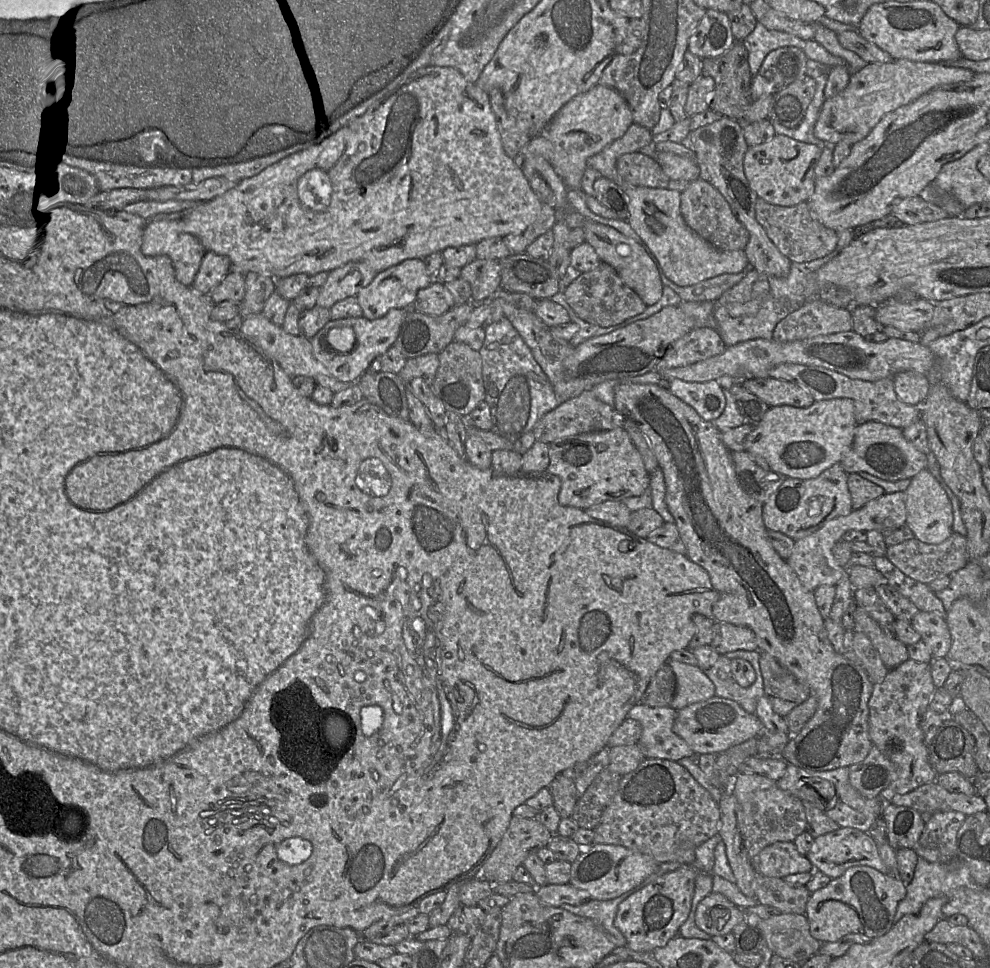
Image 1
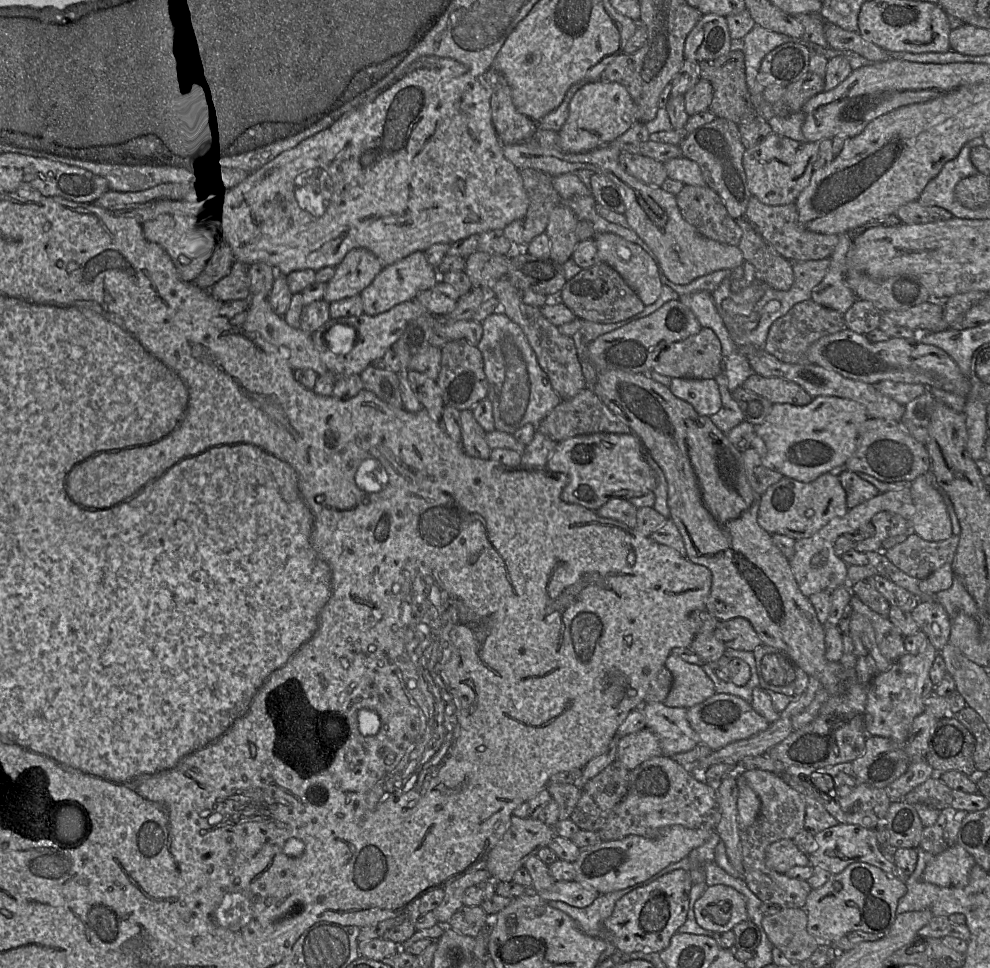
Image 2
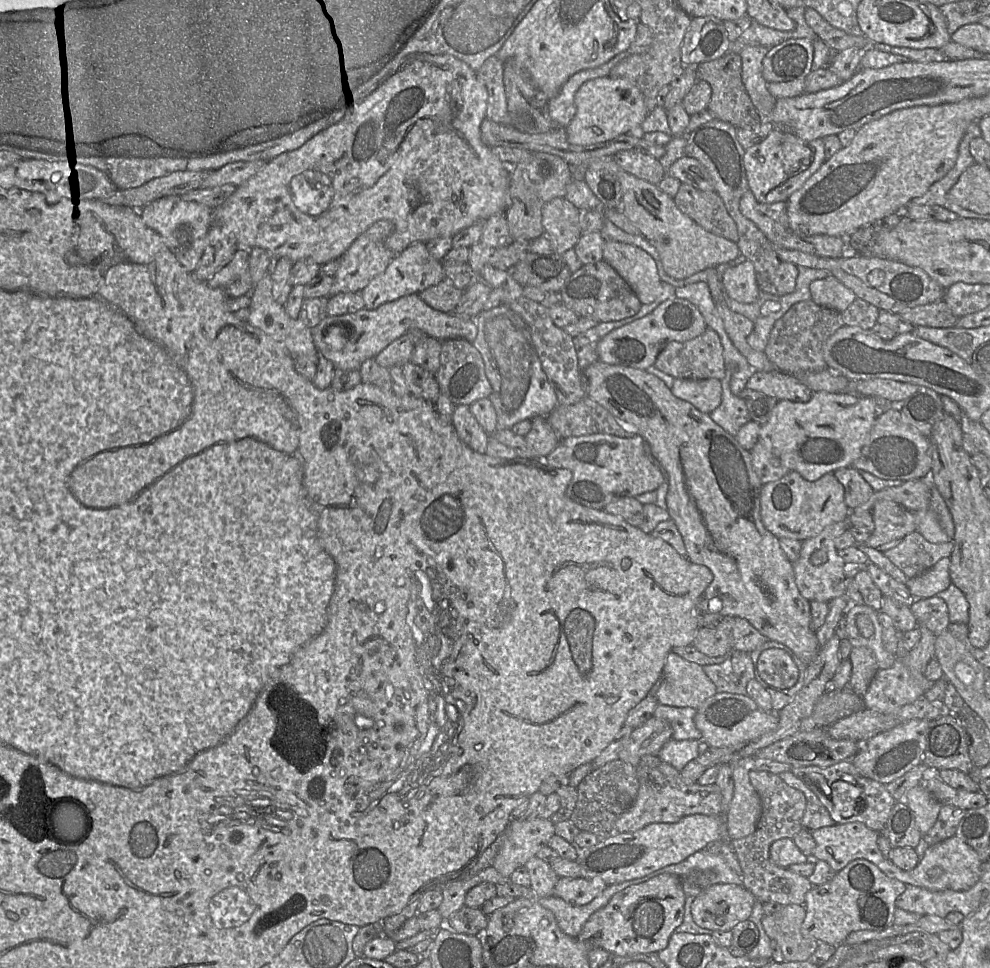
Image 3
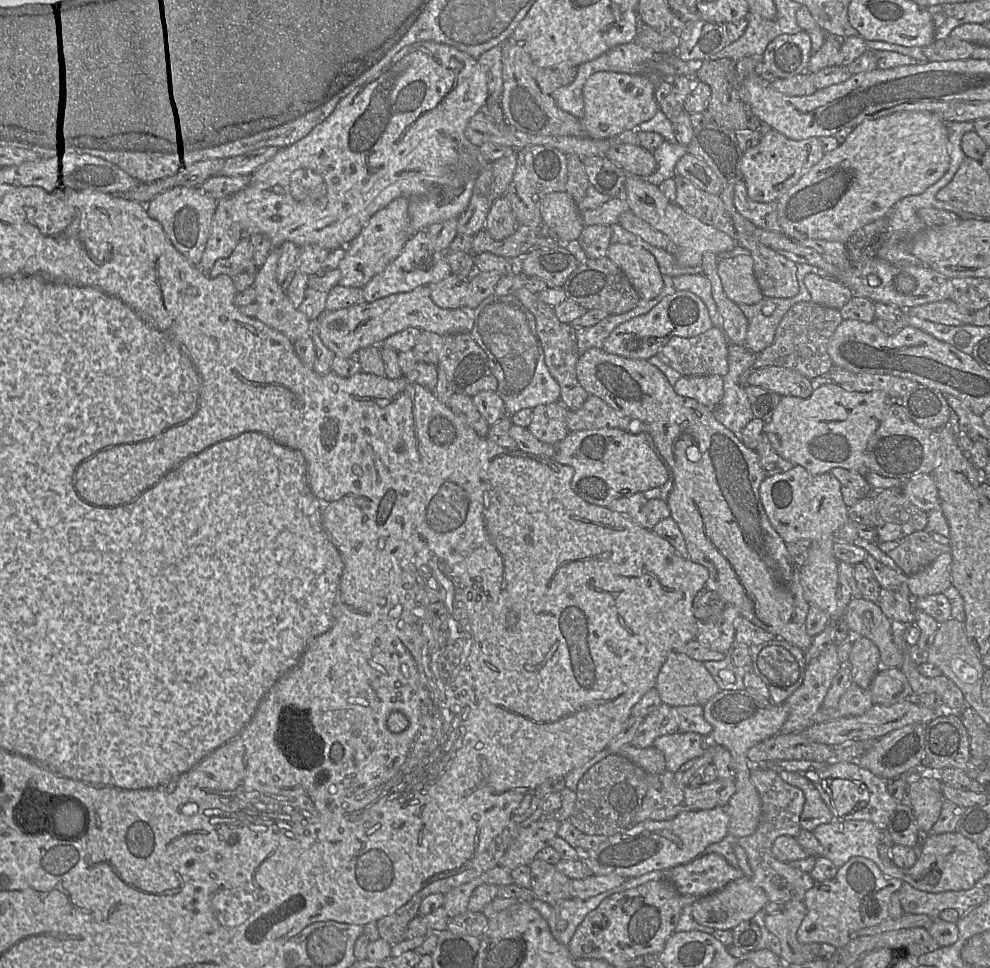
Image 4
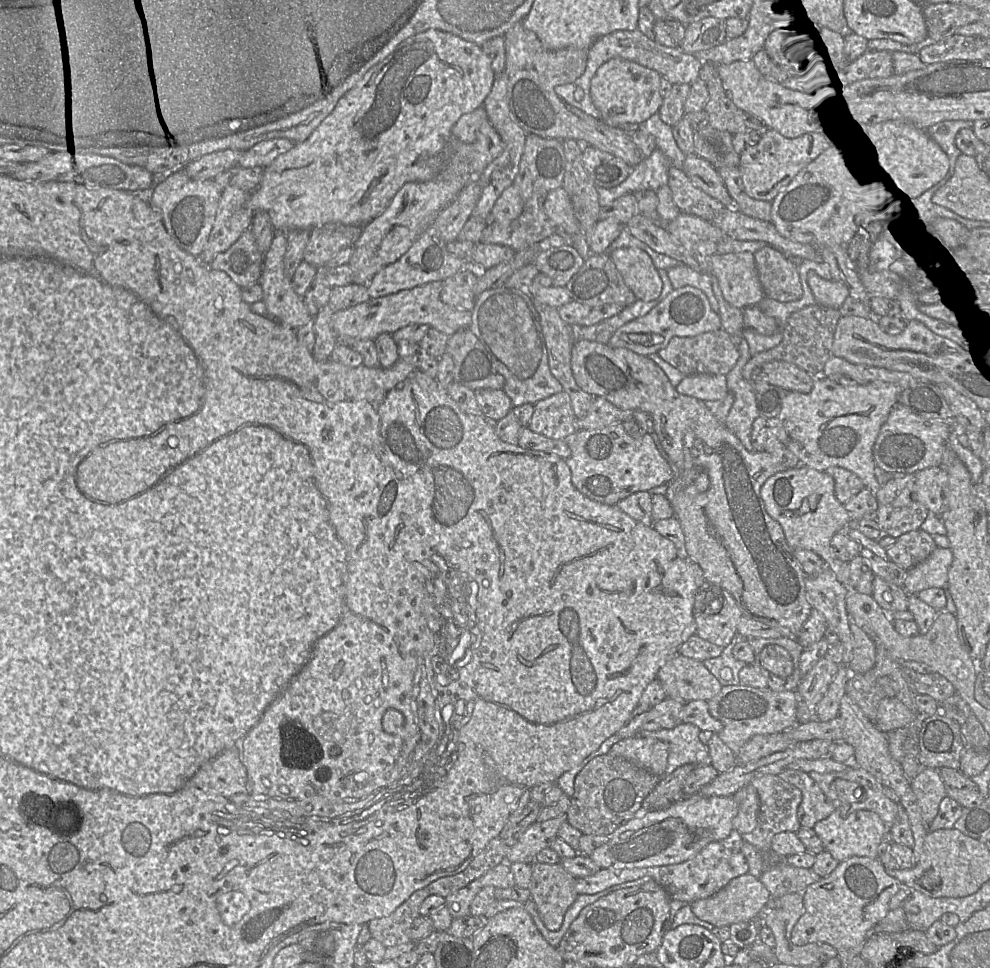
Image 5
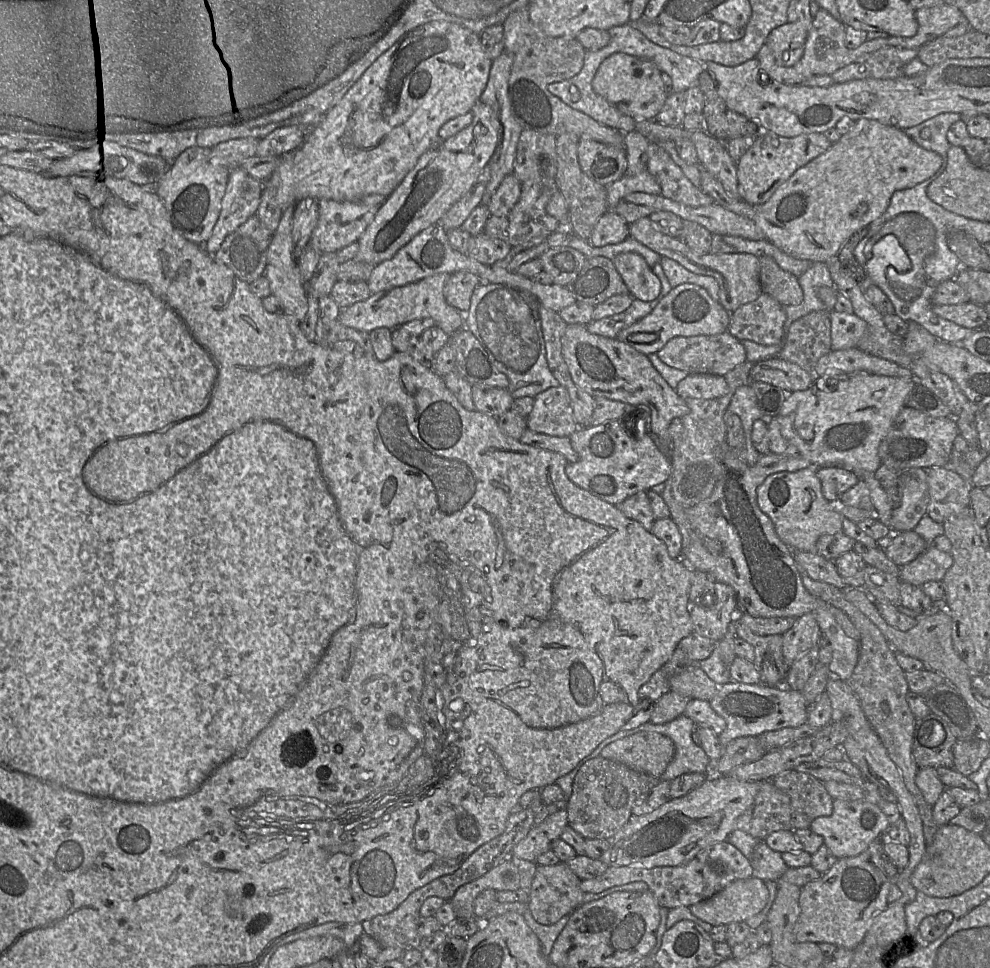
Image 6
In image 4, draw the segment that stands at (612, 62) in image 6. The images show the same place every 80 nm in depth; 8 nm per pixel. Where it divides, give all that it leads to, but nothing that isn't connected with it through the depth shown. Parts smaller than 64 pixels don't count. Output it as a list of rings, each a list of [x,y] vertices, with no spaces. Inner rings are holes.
[[[601,71],[592,74],[582,89],[584,114],[581,127],[587,137],[593,139],[613,138],[626,130],[637,130],[639,125],[650,120],[659,109],[655,99],[656,86],[646,75]]]

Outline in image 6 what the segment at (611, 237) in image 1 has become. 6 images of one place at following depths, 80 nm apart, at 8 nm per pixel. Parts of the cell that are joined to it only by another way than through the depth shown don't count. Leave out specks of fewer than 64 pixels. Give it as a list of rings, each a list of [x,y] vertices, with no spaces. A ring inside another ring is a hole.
[[[621,253],[612,261],[634,298],[652,301],[659,296],[661,281],[640,254]]]

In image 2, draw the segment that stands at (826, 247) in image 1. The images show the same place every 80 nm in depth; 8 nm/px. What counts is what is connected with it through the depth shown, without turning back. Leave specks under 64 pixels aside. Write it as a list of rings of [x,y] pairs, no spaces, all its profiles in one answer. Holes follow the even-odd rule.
[[[752,195],[747,205],[746,218],[778,254],[791,262],[829,258],[839,241],[837,234],[821,234],[806,229],[799,222],[795,203],[771,206]]]

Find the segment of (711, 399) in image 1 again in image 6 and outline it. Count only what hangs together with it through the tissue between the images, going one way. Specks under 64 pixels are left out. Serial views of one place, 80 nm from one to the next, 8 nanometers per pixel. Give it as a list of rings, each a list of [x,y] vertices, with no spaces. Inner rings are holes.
[[[689,373],[676,387],[676,392],[684,399],[713,399],[724,396],[728,391],[725,376],[710,373]]]

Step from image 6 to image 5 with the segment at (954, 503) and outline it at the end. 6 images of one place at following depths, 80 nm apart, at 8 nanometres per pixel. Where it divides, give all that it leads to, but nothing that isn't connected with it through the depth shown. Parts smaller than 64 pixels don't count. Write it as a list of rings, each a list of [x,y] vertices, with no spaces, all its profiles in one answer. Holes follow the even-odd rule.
[[[938,466],[917,471],[914,475],[915,483],[911,498],[941,518],[943,490],[948,479],[947,473]]]

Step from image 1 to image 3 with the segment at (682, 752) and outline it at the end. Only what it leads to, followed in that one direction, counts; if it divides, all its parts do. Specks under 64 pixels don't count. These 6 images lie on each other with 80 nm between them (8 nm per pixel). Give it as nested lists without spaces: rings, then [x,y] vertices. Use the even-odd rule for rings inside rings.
[[[658,703],[653,716],[666,720],[671,725],[673,739],[700,741],[702,734],[694,722],[696,713],[695,708],[673,707]]]

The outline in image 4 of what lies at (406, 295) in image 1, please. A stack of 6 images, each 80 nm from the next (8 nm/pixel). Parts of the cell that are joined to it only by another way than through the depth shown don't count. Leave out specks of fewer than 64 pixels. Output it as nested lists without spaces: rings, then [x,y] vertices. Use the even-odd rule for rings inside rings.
[[[422,230],[414,233],[406,242],[400,255],[363,287],[364,298],[366,302],[373,302],[392,294],[410,292],[419,286],[434,285],[451,274],[451,268],[443,252],[433,245],[427,230]]]

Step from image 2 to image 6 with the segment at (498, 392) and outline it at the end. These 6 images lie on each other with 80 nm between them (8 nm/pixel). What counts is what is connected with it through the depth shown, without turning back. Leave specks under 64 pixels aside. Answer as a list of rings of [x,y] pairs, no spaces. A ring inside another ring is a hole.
[[[482,283],[474,289],[469,311],[463,314],[465,328],[470,330],[479,340],[496,368],[509,379],[507,390],[514,399],[535,397],[537,394],[560,383],[549,369],[545,341],[539,315],[540,301],[531,292],[502,283]]]

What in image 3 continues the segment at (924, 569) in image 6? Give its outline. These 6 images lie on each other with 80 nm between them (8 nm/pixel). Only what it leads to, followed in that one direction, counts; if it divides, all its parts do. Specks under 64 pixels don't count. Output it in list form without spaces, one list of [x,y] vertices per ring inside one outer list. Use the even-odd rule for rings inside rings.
[[[950,557],[940,559],[923,574],[909,578],[906,585],[916,599],[930,598],[946,590],[952,583]]]

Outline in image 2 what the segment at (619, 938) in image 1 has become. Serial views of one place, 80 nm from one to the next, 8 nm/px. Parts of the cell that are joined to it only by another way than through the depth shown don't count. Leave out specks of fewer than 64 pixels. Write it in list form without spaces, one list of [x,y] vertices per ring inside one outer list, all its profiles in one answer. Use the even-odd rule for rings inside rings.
[[[632,885],[622,890],[600,894],[592,904],[585,908],[574,907],[561,901],[547,903],[570,916],[584,934],[606,941],[604,921],[613,913],[616,902],[638,886]]]

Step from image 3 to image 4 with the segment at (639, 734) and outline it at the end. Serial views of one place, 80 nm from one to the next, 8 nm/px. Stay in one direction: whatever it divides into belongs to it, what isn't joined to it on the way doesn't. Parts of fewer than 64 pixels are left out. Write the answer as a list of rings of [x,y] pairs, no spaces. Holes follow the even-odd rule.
[[[662,703],[644,718],[630,744],[637,748],[653,746],[656,738],[674,734],[678,732],[678,727],[676,707]]]

